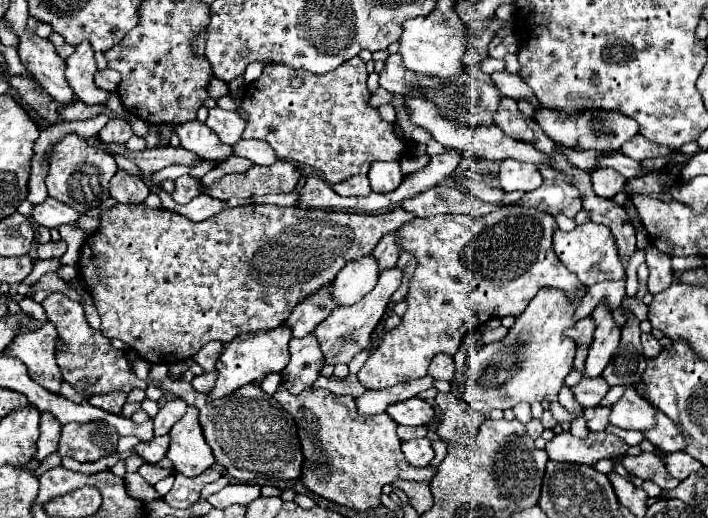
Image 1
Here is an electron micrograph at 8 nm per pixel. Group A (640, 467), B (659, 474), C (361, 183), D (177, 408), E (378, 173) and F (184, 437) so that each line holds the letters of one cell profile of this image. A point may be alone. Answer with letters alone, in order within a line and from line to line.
A B
C
D
E
F

